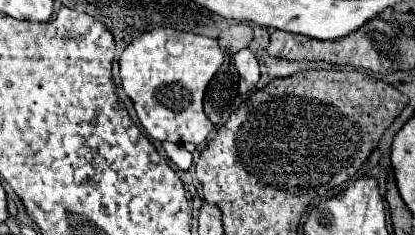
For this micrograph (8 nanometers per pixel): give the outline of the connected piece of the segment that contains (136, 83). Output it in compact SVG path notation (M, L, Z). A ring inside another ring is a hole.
M153 29L140 35L140 39L132 41L124 53L120 55L120 79L126 95L134 101L134 109L138 113L138 119L142 127L148 131L150 137L156 141L170 141L170 143L204 143L208 133L212 131L212 123L204 115L202 101L204 101L204 91L214 77L214 73L220 69L224 61L222 49L218 47L216 39L204 37L204 35L194 35L186 31L176 29Z

